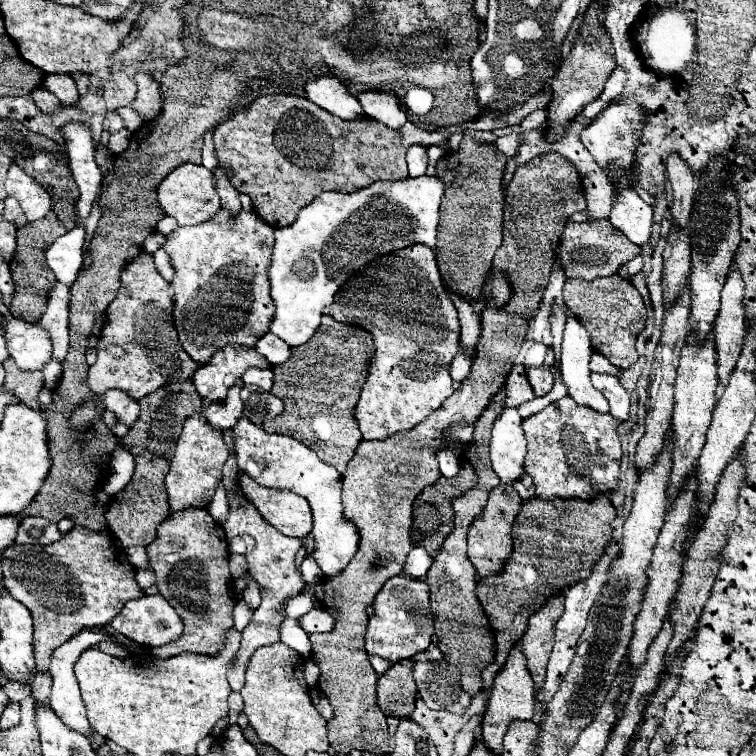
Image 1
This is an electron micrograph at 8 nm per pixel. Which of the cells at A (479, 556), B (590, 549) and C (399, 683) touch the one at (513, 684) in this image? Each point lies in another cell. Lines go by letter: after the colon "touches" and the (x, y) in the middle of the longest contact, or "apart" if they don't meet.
A: apart
B: touches (501, 667)
C: apart

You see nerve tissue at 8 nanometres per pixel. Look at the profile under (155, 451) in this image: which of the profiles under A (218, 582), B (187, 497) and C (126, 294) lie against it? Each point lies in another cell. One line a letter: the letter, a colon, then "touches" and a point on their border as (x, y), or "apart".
A: touches (156, 529)
B: touches (170, 459)
C: touches (163, 384)

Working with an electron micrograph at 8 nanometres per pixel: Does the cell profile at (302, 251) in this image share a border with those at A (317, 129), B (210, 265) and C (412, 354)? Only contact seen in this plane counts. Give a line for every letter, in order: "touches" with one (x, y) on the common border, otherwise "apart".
A: touches (339, 192)
B: touches (269, 282)
C: touches (370, 263)

